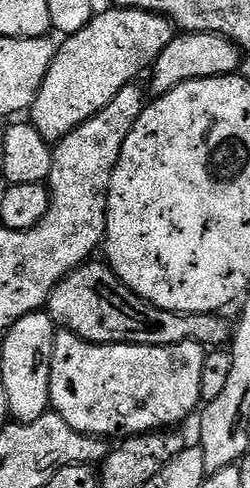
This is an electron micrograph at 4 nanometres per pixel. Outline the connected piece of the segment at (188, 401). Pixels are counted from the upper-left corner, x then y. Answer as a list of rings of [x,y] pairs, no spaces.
[[[58,333],[51,360],[52,413],[63,416],[81,434],[98,436],[132,436],[176,427],[181,424],[177,422],[202,405],[199,383],[206,353],[206,347],[194,342],[174,346],[100,346],[98,342],[84,342],[73,334]]]

